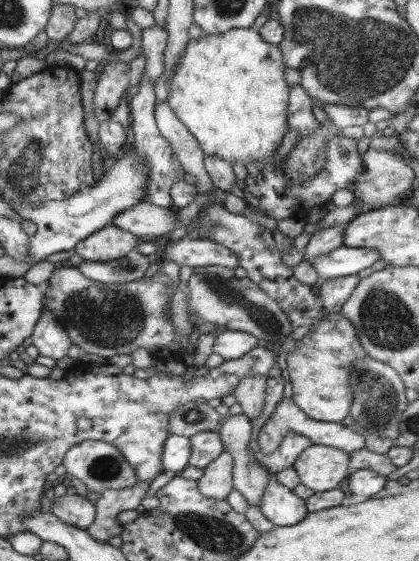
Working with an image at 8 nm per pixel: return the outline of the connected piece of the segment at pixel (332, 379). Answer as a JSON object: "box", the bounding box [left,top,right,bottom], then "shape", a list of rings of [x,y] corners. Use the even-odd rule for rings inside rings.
{"box":[286,311,365,423],"shape":[[[321,311],[320,322],[298,340],[299,346],[291,354],[287,354],[286,370],[292,384],[291,399],[301,411],[313,420],[340,423],[349,414],[353,402],[353,392],[349,388],[349,367],[353,367],[353,359],[365,357],[365,350],[347,318],[340,312]]]}

